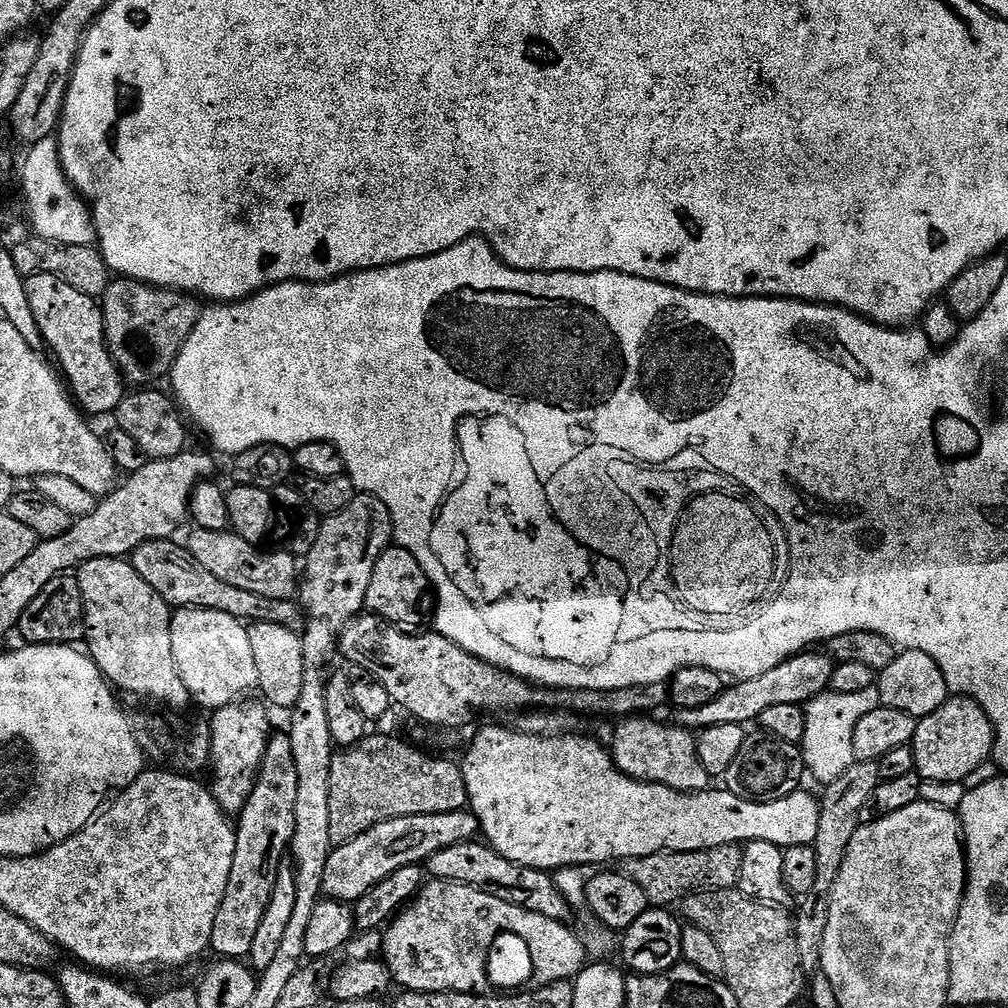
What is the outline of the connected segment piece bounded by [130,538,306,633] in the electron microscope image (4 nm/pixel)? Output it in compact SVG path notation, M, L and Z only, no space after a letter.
M172 538L147 540L130 557L134 570L138 570L138 574L146 578L146 582L150 582L150 586L154 586L156 593L173 609L209 608L230 614L248 624L274 622L274 626L286 626L286 630L303 633L306 616L295 599L265 598L263 594L253 594L250 590L238 590L238 586L230 586L230 582L222 582L222 578L210 574L210 570L206 570L206 566L202 566L202 562L198 562L183 543L176 542Z

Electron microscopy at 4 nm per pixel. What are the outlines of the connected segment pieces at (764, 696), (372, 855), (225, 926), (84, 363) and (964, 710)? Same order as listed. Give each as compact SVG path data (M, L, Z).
M805 650L791 656L786 662L774 666L774 670L766 670L766 674L758 674L758 678L738 680L729 683L714 702L706 702L706 706L698 706L698 710L679 709L675 713L675 723L689 730L703 730L710 726L730 726L731 724L751 725L759 721L760 716L770 706L783 704L806 705L818 698L832 687L832 675L837 661L824 650Z
M468 810L450 814L422 814L421 816L387 820L358 834L358 838L333 847L330 858L326 862L326 874L322 874L322 893L329 900L355 905L356 901L361 900L371 888L378 886L378 882L382 882L382 878L390 878L390 874L394 874L394 870L402 870L411 864L423 865L431 856L438 854L438 850L446 850L446 846L454 846L467 840L476 840L479 832L480 823Z
M280 730L277 736L276 733L269 735L266 754L256 774L256 785L234 824L236 830L234 866L230 866L230 882L226 882L222 906L218 906L218 914L214 917L214 934L210 945L211 951L217 952L215 954L217 957L243 961L250 954L250 945L254 942L258 925L262 923L262 918L266 914L266 906L270 906L270 894L274 894L280 864L286 858L294 838L294 806L298 806L298 769L294 763L294 749L290 746L288 733Z
M54 274L29 276L24 285L30 298L30 310L34 310L34 319L38 322L38 330L42 330L47 351L56 355L59 371L75 403L92 418L104 416L107 412L108 415L115 413L116 407L124 401L126 381L108 353L108 344L104 340L103 307L93 297L78 294L74 286L62 282L62 278Z
M949 695L947 702L938 706L934 714L926 714L919 717L916 722L916 733L911 742L914 750L915 772L920 775L920 779L934 784L959 784L969 777L978 766L991 761L994 756L996 746L996 731L982 706L978 706L976 700L971 700L968 696Z

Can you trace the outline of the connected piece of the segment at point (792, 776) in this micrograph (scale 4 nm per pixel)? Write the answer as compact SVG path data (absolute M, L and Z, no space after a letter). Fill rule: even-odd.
M756 730L756 733L745 735L742 750L738 750L738 758L734 758L734 763L726 774L727 791L732 792L743 800L753 800L769 804L778 798L786 798L791 792L797 791L801 787L800 779L805 779L806 769L801 749L790 742L782 742L782 738L774 738L763 730Z

